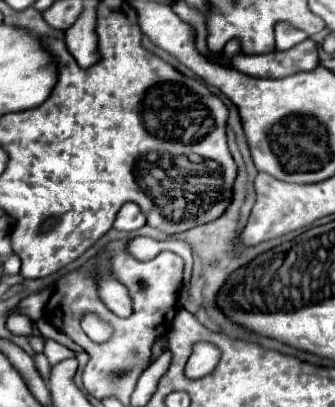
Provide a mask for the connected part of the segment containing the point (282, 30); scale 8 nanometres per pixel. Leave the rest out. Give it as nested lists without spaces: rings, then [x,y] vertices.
[[[277,24],[275,26],[275,50],[289,50],[295,44],[303,42],[307,38],[307,34],[303,34],[301,30],[295,30],[289,24]]]

